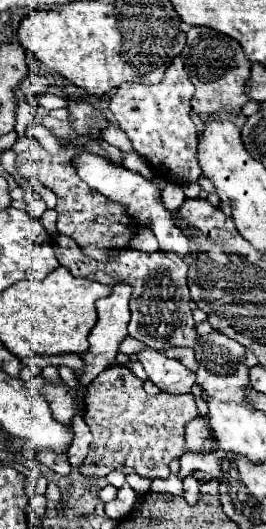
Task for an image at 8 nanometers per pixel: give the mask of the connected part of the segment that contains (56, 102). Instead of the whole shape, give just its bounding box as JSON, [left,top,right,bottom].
[36,93,68,111]

